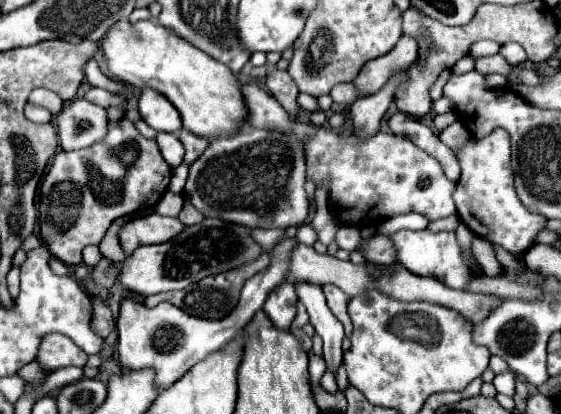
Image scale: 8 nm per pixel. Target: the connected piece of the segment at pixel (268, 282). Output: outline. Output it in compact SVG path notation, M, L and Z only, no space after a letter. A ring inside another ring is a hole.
M283 241L275 247L271 253L271 265L251 277L243 291L237 307L223 319L201 319L187 315L179 307L163 301L153 309L143 307L143 303L137 303L137 299L123 299L121 303L121 313L117 319L117 351L119 351L119 361L123 367L137 371L137 369L153 369L155 371L155 385L159 389L171 387L175 381L179 381L195 363L203 361L211 353L221 351L229 341L233 341L241 329L251 321L251 317L263 307L267 293L275 289L281 281L285 281L287 275L287 255L293 247L293 241Z

